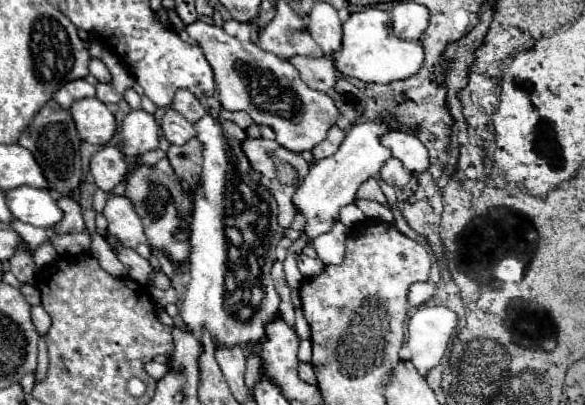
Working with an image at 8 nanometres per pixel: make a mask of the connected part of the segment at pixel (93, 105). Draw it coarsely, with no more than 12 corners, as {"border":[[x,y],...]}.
{"border":[[96,97],[70,113],[82,141],[106,145],[116,133],[112,111]]}

